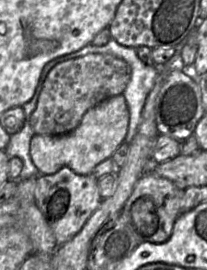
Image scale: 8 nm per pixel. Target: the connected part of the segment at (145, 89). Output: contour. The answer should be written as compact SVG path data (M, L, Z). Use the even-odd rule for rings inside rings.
M112 38L106 45L87 45L79 51L63 55L59 57L58 64L88 54L111 54L122 58L130 65L131 78L123 92L130 113L125 142L130 144L137 133L146 99L156 82L158 66L146 65L139 59L134 48L120 45Z

